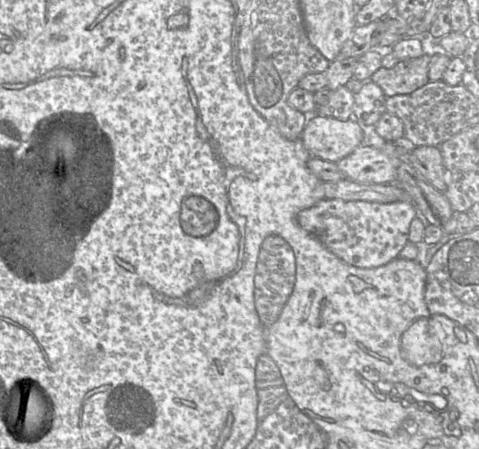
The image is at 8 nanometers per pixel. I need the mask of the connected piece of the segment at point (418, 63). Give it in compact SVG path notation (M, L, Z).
M422 55L419 58L400 60L394 67L383 66L371 77L386 97L410 94L426 85L429 80L429 63L431 56Z

